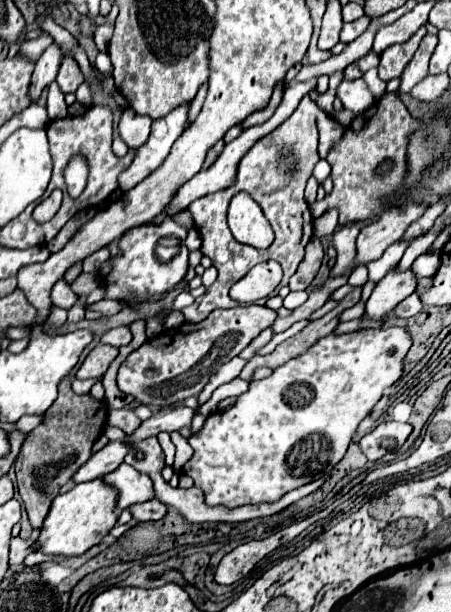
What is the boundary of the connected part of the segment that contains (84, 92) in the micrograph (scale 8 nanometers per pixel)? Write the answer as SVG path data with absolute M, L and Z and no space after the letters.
M86 82L76 90L76 102L84 102L84 106L88 106L88 108L94 104L94 96L92 96L90 86Z

